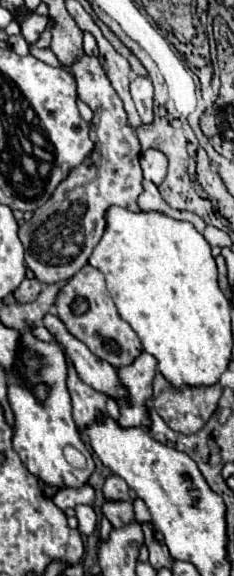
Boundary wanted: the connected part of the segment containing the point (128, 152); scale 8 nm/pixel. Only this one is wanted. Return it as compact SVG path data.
M83 56L71 66L71 72L77 80L79 98L95 114L91 120L91 140L95 142L95 150L85 164L75 168L57 186L53 198L33 212L31 224L27 224L27 236L21 240L25 248L25 264L43 284L69 280L77 274L87 264L93 248L103 236L107 208L117 204L137 212L137 196L143 192L139 166L141 146L135 132L127 126L123 102L105 76L101 62L95 56Z

